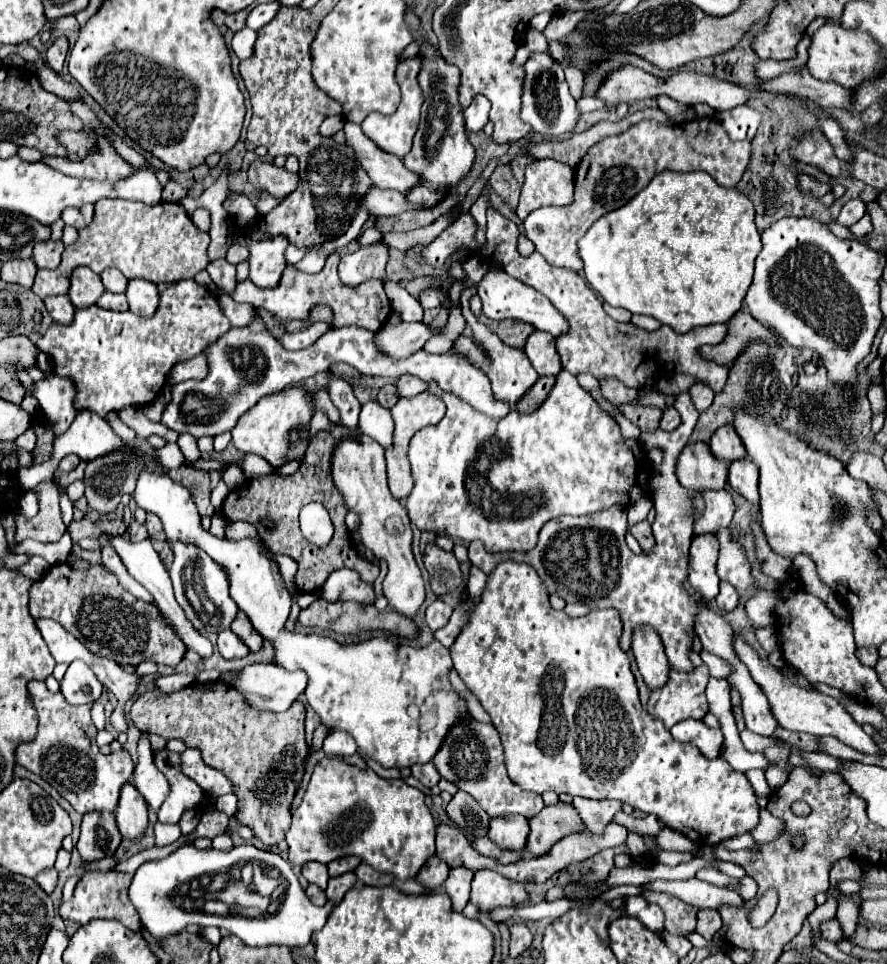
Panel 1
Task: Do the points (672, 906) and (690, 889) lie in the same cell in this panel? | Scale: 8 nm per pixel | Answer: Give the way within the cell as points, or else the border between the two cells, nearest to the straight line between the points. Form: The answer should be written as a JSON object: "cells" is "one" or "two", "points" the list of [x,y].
{"cells":"two","points":[[648,885],[653,890],[671,893],[684,901],[684,903],[690,904],[699,910]]}

